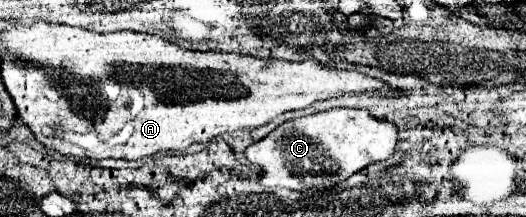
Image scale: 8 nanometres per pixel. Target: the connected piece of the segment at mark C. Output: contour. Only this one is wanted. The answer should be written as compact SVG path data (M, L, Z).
M332 108L280 124L266 138L246 148L246 158L260 166L260 182L266 188L290 188L298 192L332 188L372 162L386 160L396 150L396 126L372 118L366 110Z

